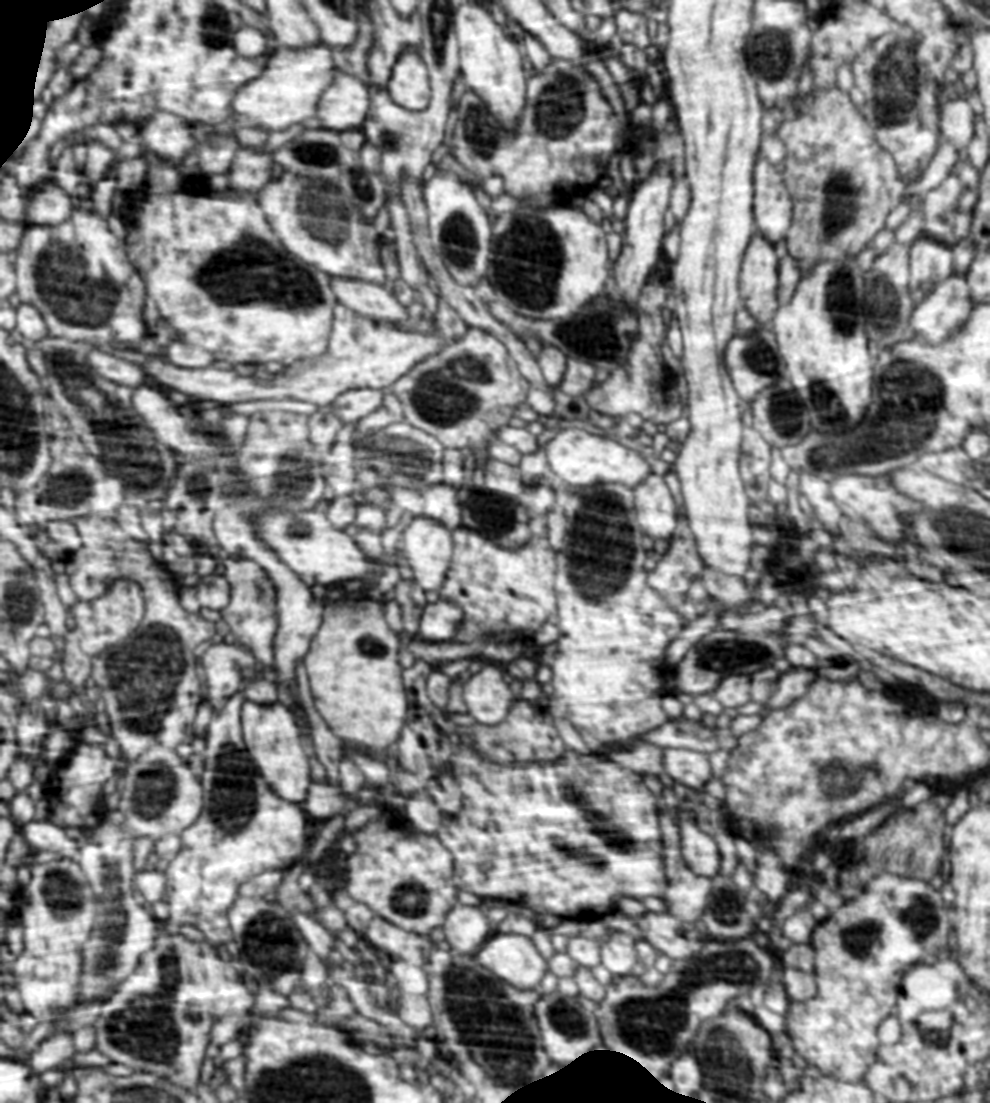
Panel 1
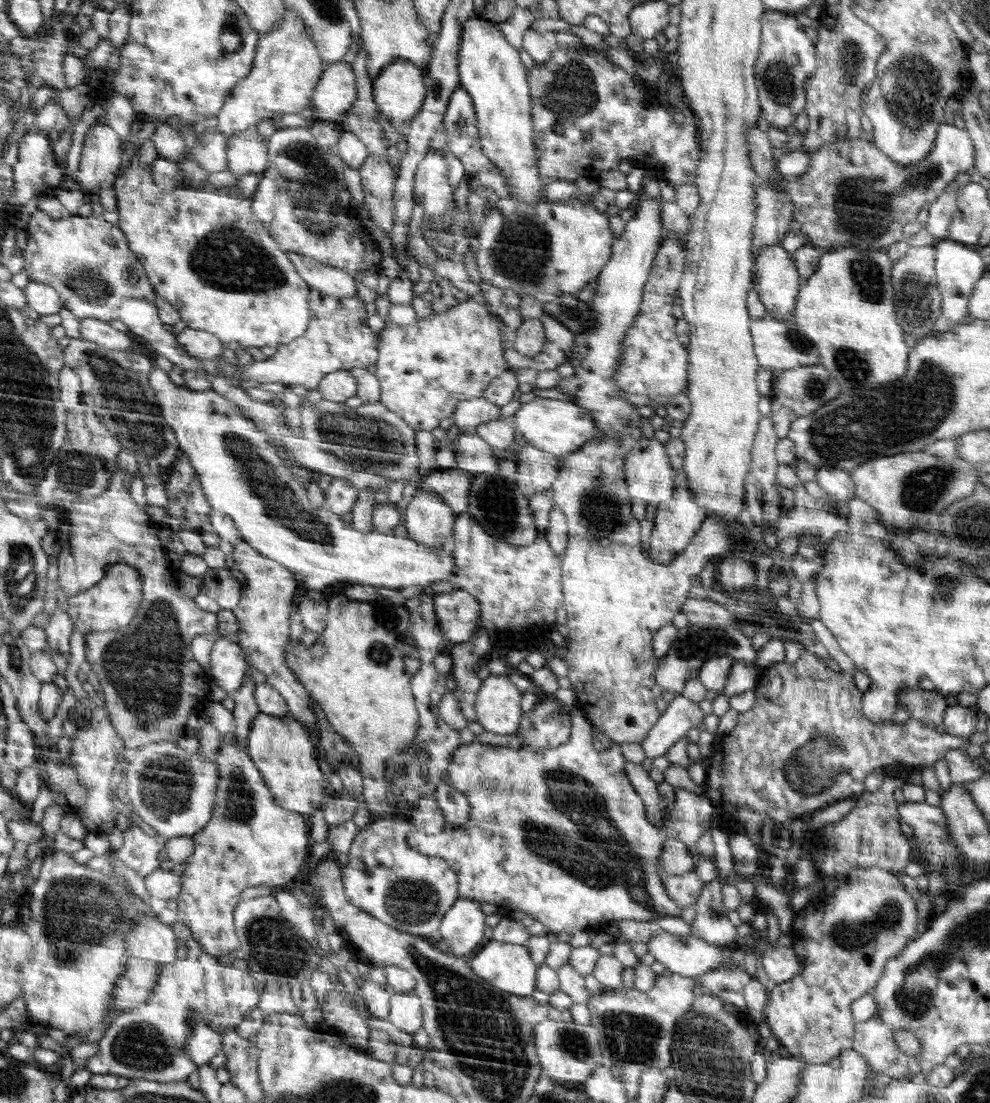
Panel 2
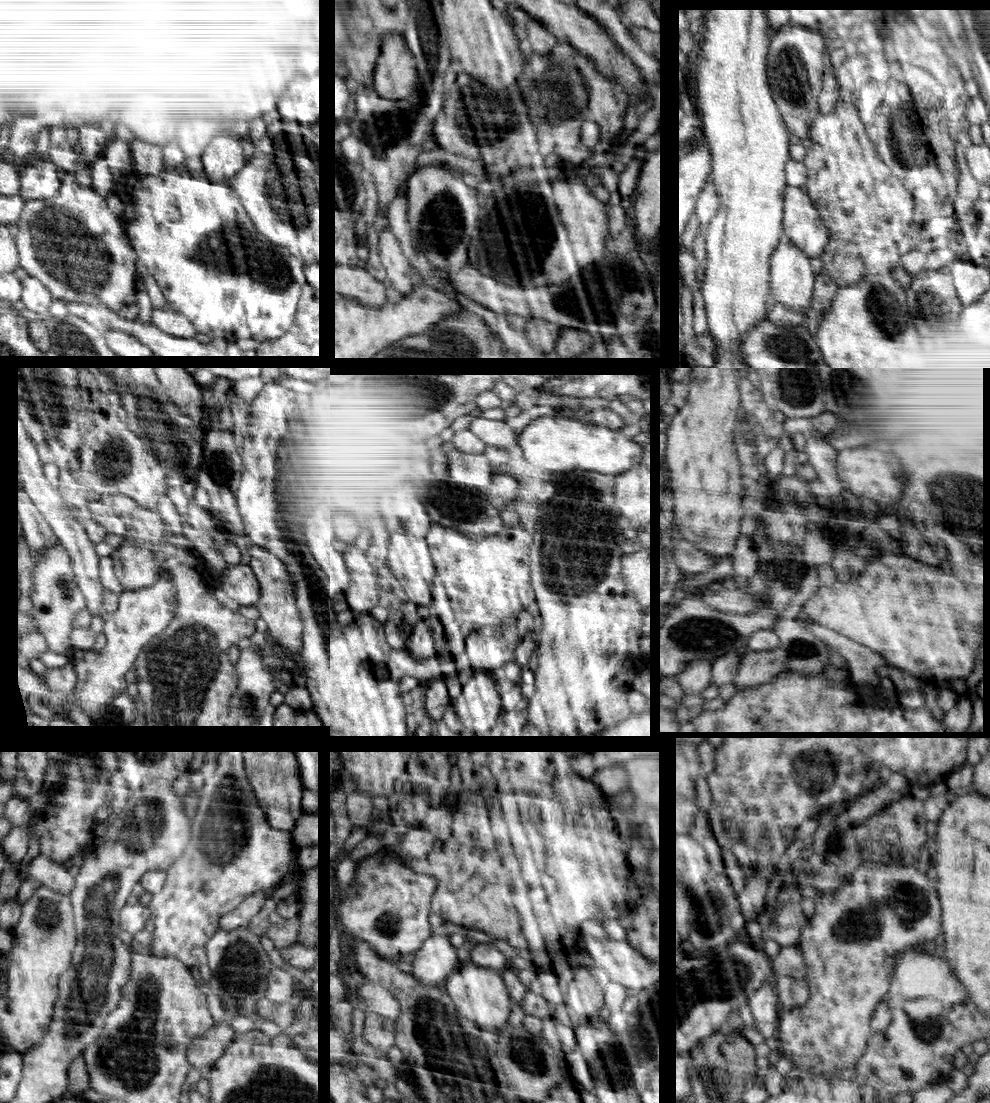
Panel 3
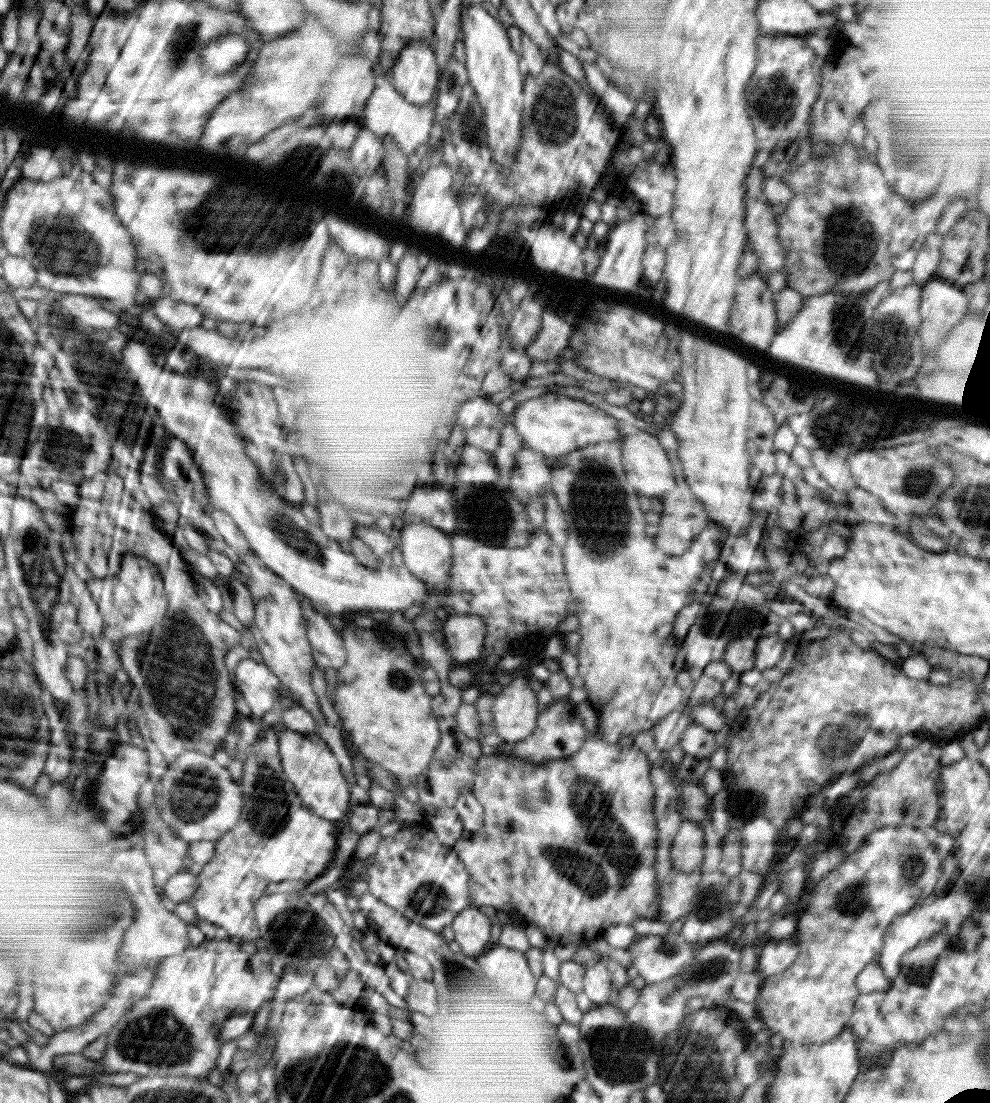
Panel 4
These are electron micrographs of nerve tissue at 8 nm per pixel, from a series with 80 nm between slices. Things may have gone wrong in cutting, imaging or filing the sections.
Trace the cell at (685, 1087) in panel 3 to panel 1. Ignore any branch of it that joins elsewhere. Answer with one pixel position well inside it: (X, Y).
(687, 1076)

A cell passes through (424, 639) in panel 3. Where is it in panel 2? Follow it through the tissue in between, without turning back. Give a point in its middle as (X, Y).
(458, 613)

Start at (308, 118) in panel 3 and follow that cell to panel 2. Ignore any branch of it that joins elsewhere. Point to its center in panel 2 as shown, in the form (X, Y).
(337, 92)

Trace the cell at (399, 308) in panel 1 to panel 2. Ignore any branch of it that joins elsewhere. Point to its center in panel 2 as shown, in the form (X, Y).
(322, 277)

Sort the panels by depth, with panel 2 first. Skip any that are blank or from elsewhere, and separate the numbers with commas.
2, 4, 1, 3

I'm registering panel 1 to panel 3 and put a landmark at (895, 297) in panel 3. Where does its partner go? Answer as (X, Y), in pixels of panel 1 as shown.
(851, 290)

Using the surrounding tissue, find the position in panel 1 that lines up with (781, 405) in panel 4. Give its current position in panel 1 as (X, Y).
(772, 438)

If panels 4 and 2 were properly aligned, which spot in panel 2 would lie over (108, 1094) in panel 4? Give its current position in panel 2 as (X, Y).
(104, 1094)

